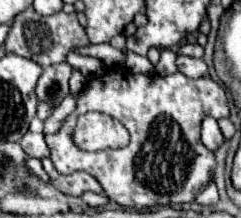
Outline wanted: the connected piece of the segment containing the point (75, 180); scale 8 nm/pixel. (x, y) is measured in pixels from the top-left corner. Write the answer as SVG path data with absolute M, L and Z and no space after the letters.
M42 158L42 166L46 174L50 176L50 182L64 194L68 196L82 196L82 192L92 190L92 192L102 192L102 186L94 176L88 172L72 172L72 174L60 174L50 158Z

